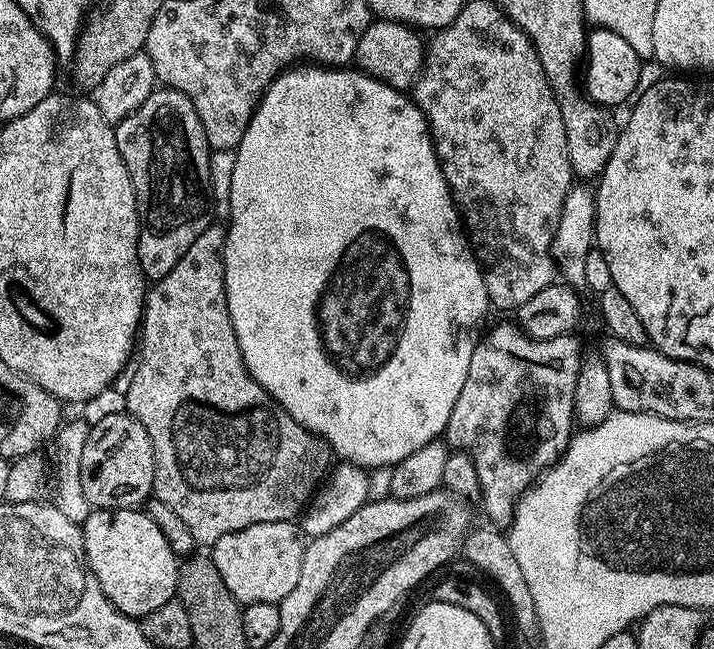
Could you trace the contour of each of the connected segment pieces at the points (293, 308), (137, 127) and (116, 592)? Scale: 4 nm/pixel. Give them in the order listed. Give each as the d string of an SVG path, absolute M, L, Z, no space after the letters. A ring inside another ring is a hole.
M292 66L292 67L289 67L289 68L288 68L288 69L287 69L287 70L285 70L285 71L283 71L283 72L281 72L281 73L280 73L280 75L278 75L278 76L276 76L276 77L275 77L275 78L274 78L274 80L273 80L273 82L272 82L272 84L271 84L271 86L269 86L269 87L268 87L268 89L266 89L266 91L264 91L264 97L263 97L263 98L261 98L261 100L260 100L260 104L259 104L259 105L258 105L258 106L257 106L257 107L256 107L256 109L254 109L254 111L253 111L253 112L252 112L252 117L251 117L251 118L250 118L250 122L249 122L249 123L248 123L248 125L247 125L247 126L246 126L246 130L245 130L245 131L244 131L244 133L243 133L243 134L242 134L242 142L241 142L241 143L240 143L240 145L238 145L238 146L237 146L237 147L236 147L236 148L235 148L235 149L234 149L234 151L235 151L235 153L236 153L236 161L235 161L235 162L234 162L234 179L232 179L232 180L231 180L231 182L230 182L230 210L229 210L229 211L228 211L228 215L227 215L227 220L226 220L226 235L225 235L225 238L224 238L224 281L225 281L225 282L226 282L226 298L227 298L227 299L228 299L228 309L229 309L229 310L230 310L230 318L231 318L231 319L232 319L232 325L233 325L233 326L234 326L234 334L235 334L235 335L236 335L236 337L237 337L237 338L238 338L238 346L239 346L239 347L240 347L240 350L241 350L241 352L242 352L242 358L243 358L243 359L244 359L244 365L245 365L245 366L246 366L246 370L250 370L250 374L251 374L251 375L252 375L252 377L254 377L254 378L255 378L255 379L256 379L256 380L257 380L257 382L259 382L259 384L261 384L261 385L262 385L262 386L263 386L263 388L264 388L264 389L266 389L266 391L267 391L267 392L268 392L268 395L269 395L269 396L271 396L271 397L272 397L272 399L273 399L273 401L275 401L275 403L278 403L278 404L280 404L280 405L281 405L281 406L282 406L282 410L286 410L286 414L290 414L290 418L294 418L294 422L298 422L298 423L299 423L299 424L300 424L300 425L301 425L301 426L302 426L302 427L303 427L303 428L305 428L305 429L306 429L306 430L310 430L310 431L311 431L311 432L315 432L315 433L316 433L316 435L318 435L318 436L321 436L321 438L322 438L322 439L323 439L323 440L325 440L325 441L326 441L326 443L328 443L328 445L330 445L330 446L331 446L331 448L332 448L332 450L333 450L333 453L335 453L335 455L336 455L336 456L337 456L337 457L339 457L339 459L340 459L340 460L341 460L341 461L344 461L344 462L347 462L347 463L349 463L349 464L357 464L357 466L359 466L359 468L362 468L362 469L365 469L365 470L373 470L373 469L376 469L376 468L382 468L382 467L386 467L386 466L388 466L388 465L394 465L394 464L397 464L397 463L398 463L398 462L402 462L402 458L410 458L410 454L414 454L414 450L422 450L422 446L426 446L426 442L430 442L430 441L431 441L431 440L438 440L438 439L441 439L441 437L443 437L443 435L444 435L444 427L446 427L446 426L447 426L447 424L448 424L448 423L449 423L449 422L450 422L450 410L454 410L454 402L458 402L458 394L462 394L462 386L463 386L463 384L465 384L465 383L466 383L466 373L467 373L467 372L468 372L468 371L469 371L469 370L470 370L470 358L474 358L474 350L475 350L475 349L476 349L476 341L477 341L477 340L479 340L479 339L480 339L480 337L481 337L481 335L482 335L482 327L481 327L481 328L480 328L480 323L482 323L482 322L483 322L483 320L484 320L484 315L486 315L486 314L487 314L487 312L490 312L490 305L489 305L489 302L488 302L488 291L487 291L487 290L486 290L486 282L485 282L485 281L484 281L484 270L483 270L483 267L482 267L482 265L481 265L481 263L480 263L480 261L479 261L479 260L477 260L477 259L476 259L476 254L475 254L475 251L474 251L474 248L473 248L473 245L472 245L472 244L471 244L471 243L470 243L470 240L469 240L469 237L468 237L468 236L467 236L467 235L466 235L466 228L465 228L465 225L464 225L464 224L463 224L463 223L462 223L462 217L461 217L461 214L460 214L460 210L459 210L459 208L457 208L457 206L456 206L456 201L455 201L455 200L453 200L453 198L452 198L452 190L451 190L451 188L449 188L449 186L448 186L448 183L447 183L447 182L446 182L446 178L445 178L445 177L444 177L444 175L443 175L443 174L442 174L442 166L441 166L441 165L440 165L440 160L439 160L439 159L438 159L438 157L436 157L436 148L435 148L435 146L433 146L433 144L432 144L432 132L431 132L431 130L430 130L430 129L428 129L428 119L426 119L426 118L425 118L425 117L424 117L424 115L423 115L423 114L422 114L422 110L421 110L421 109L420 109L420 108L419 108L419 106L418 106L418 105L416 105L416 102L415 102L415 99L413 99L413 97L412 97L412 96L411 96L411 95L408 95L408 94L405 94L405 93L404 93L404 92L403 92L403 91L401 91L401 89L399 89L399 88L391 88L391 87L390 87L390 86L386 86L386 82L382 82L382 81L381 81L381 80L379 80L379 79L378 79L378 78L374 78L374 77L373 77L373 76L369 76L369 75L368 75L368 73L367 73L367 72L365 72L365 71L363 71L363 70L357 70L357 69L356 69L356 68L355 68L355 67L352 67L352 66Z
M157 87L119 124L115 125L118 154L122 154L122 162L130 174L130 182L136 195L136 213L140 219L138 234L138 262L145 277L155 282L166 278L174 266L178 266L178 258L190 250L194 238L202 234L214 222L212 191L210 190L210 166L206 142L206 134L202 130L202 122L186 94L175 92L172 88Z
M97 508L92 510L82 523L84 529L84 557L88 559L88 571L98 578L98 586L102 586L102 594L122 614L133 618L143 618L158 606L166 606L176 596L176 583L180 573L180 564L174 550L170 550L170 542L166 542L166 534L154 526L147 511L135 508Z

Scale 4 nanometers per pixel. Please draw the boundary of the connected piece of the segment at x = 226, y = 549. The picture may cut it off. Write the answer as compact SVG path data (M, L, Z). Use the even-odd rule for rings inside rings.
M291 520L258 522L254 526L246 526L246 530L222 534L222 538L211 545L210 555L214 566L218 566L218 574L222 574L222 582L226 582L226 590L234 594L241 606L254 602L279 605L286 594L298 586L305 543L301 529Z

